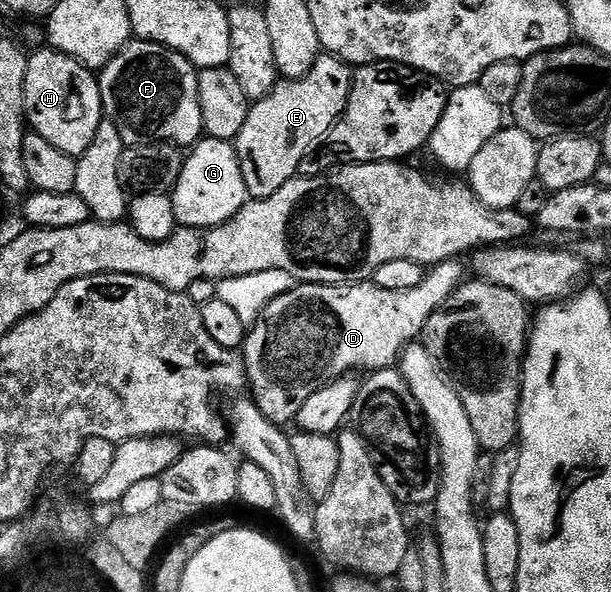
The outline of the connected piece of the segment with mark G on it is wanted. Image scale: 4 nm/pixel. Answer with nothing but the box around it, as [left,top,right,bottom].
[170,138,249,228]

